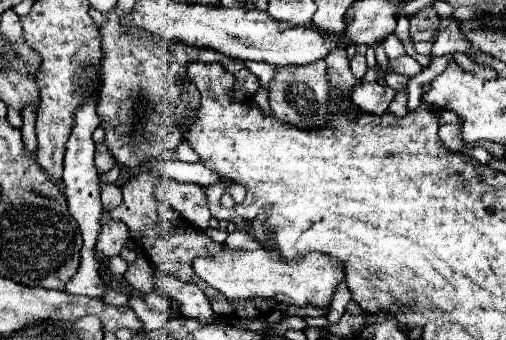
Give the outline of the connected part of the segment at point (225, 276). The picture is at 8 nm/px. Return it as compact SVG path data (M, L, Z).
M223 246L223 250L213 258L197 258L193 262L195 274L223 292L229 300L239 298L271 298L287 306L317 306L327 308L333 300L333 294L341 282L345 282L345 268L333 256L321 252L309 252L301 260L283 260L275 248L259 250L233 250Z

